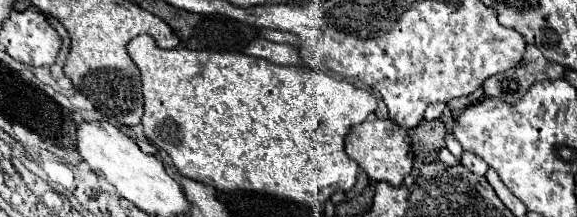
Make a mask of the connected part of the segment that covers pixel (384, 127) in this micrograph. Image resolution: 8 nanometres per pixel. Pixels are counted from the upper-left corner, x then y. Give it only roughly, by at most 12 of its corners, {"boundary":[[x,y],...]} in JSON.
{"boundary":[[367,119],[345,137],[373,181],[401,185],[411,139],[391,119]]}

